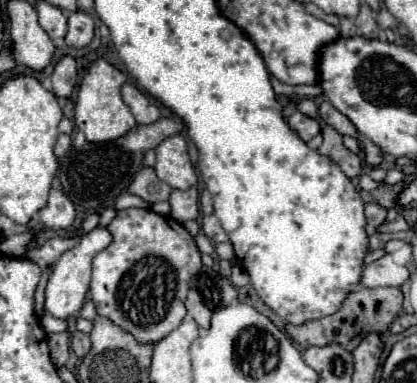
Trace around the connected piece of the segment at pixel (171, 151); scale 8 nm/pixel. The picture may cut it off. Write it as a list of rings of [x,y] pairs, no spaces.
[[[180,134],[166,138],[156,148],[156,156],[158,158],[156,158],[154,170],[162,182],[178,190],[188,190],[198,182],[192,162],[188,160],[186,140]]]

